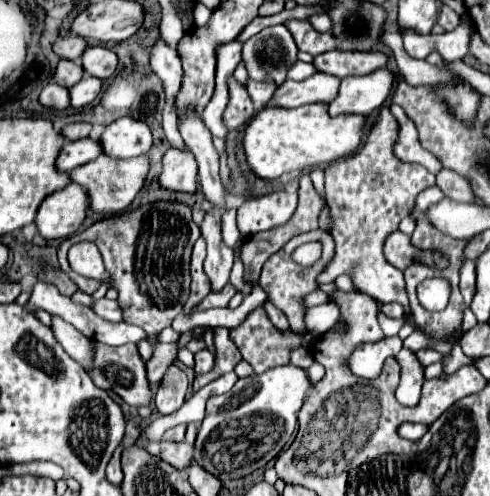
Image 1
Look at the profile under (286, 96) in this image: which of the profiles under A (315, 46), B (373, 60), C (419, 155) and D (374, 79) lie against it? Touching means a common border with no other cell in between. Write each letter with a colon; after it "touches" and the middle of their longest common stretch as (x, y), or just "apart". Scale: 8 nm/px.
A: apart
B: touches (330, 74)
C: apart
D: touches (338, 92)

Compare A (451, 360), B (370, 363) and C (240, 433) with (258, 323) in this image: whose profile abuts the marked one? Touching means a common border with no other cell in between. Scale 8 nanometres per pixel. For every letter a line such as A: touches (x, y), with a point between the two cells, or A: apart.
A: apart
B: apart
C: touches (271, 368)

